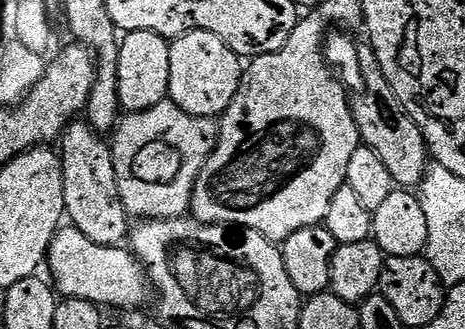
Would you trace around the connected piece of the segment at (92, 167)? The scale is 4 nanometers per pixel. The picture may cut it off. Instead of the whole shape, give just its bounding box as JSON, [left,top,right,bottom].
[58,120,130,245]

